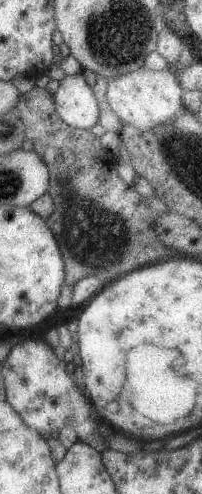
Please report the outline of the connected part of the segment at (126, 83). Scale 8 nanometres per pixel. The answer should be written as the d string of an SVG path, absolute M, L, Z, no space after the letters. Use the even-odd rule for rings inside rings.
M141 67L135 72L108 81L107 102L123 123L131 123L142 131L151 131L161 123L170 123L182 111L184 93L183 85L173 67L160 71Z

